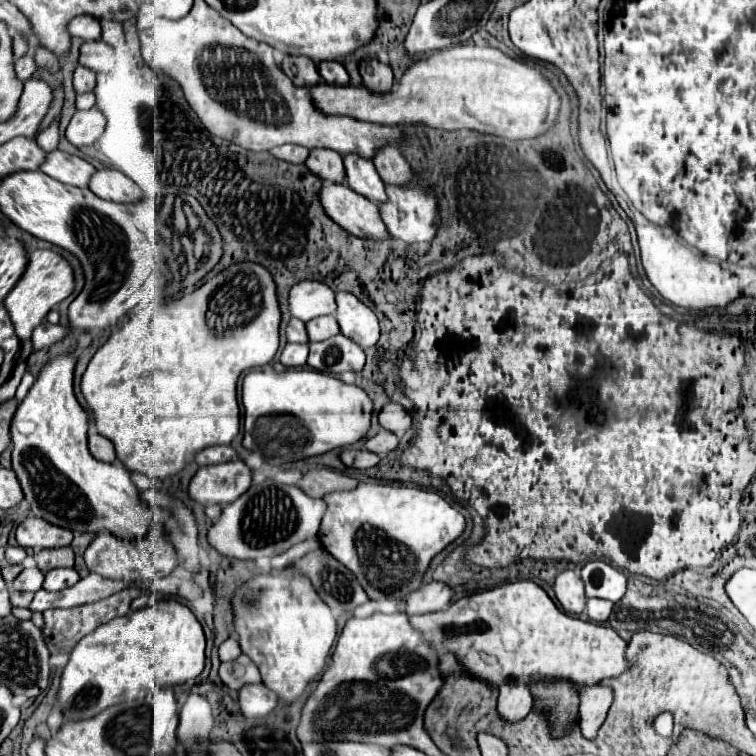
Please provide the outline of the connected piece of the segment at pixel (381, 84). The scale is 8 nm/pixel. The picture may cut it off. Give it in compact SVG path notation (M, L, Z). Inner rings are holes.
M367 59L361 63L359 67L361 77L363 77L363 85L371 91L371 93L389 93L393 87L393 73L389 65L379 63L377 59Z

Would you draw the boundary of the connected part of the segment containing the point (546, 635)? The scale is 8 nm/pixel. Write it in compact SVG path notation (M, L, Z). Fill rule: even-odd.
M521 579L515 582L507 582L507 585L495 587L491 591L475 593L469 597L463 597L455 601L447 611L435 611L425 615L411 615L409 623L415 631L419 631L429 647L435 653L451 653L457 657L457 661L477 679L487 679L495 685L499 685L499 697L497 697L497 713L505 721L519 721L531 711L531 691L523 685L533 673L541 675L555 675L555 677L569 677L569 680L577 684L579 693L579 727L585 739L595 739L599 727L603 725L607 711L613 702L613 691L607 685L601 685L601 681L617 677L631 669L631 661L625 657L627 643L611 629L603 627L591 621L581 621L577 617L571 617L555 607L555 603L549 599L549 595L530 579ZM515 675L521 685L507 685L505 677Z

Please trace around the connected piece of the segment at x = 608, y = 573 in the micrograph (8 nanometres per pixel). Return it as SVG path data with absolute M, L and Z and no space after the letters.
M591 561L581 569L581 577L587 589L587 597L609 599L617 603L625 595L627 577L621 569L609 565L607 561Z

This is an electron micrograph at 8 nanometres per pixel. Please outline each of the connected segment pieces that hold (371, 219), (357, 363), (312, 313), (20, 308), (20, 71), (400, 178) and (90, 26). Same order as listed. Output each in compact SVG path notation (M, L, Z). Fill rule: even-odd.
M325 183L321 189L321 201L325 213L351 235L365 237L365 233L369 233L375 241L389 239L379 207L347 185Z
M335 335L319 343L309 343L307 365L329 375L339 375L345 371L357 373L365 365L365 353L345 335Z
M301 281L291 289L289 309L291 315L303 323L321 315L331 315L335 311L335 293L321 281Z
M35 249L35 251L29 251L25 273L17 283L19 285L15 285L7 293L5 307L11 315L17 337L23 341L31 337L31 331L45 319L45 315L57 303L61 303L65 297L73 293L73 271L71 271L71 265L59 253L47 251L47 249Z
M27 53L25 57L21 57L21 59L17 59L15 61L15 73L17 73L17 77L21 79L21 81L27 81L33 73L35 73L35 61L33 61L33 55L31 53Z
M381 147L373 159L379 177L389 185L411 185L413 171L397 147Z
M75 17L75 21L69 25L69 33L85 41L97 41L101 39L101 23L93 17Z

